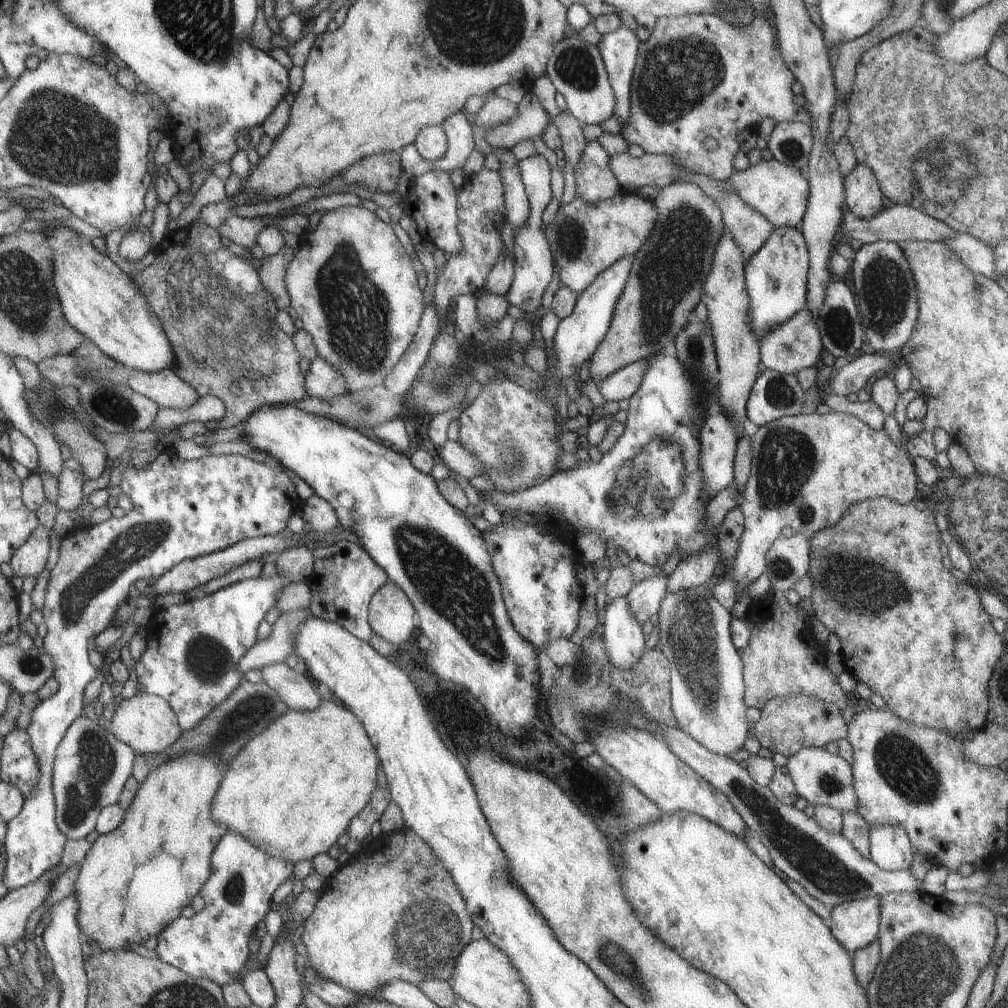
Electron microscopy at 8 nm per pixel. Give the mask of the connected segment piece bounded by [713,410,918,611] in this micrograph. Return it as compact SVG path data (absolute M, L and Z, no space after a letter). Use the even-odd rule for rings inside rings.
M842 411L827 414L788 415L767 425L753 428L750 435L753 456L751 473L741 494L739 508L745 521L740 547L733 568L727 571L720 584L713 588L716 600L729 611L742 589L756 580L766 570L765 554L772 543L781 536L786 526L812 536L822 529L834 526L852 505L864 499L886 497L900 504L908 504L916 496L916 475L910 456L894 446L883 429L872 430L861 419Z

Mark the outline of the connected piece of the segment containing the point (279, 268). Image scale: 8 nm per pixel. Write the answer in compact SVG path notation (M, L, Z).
M284 246L276 254L266 255L260 264L259 273L264 286L268 289L274 302L285 311L291 306L285 276L294 257L292 250Z

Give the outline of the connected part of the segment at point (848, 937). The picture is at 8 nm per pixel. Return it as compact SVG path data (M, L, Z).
M882 897L846 901L831 909L832 934L848 951L871 944L879 934Z

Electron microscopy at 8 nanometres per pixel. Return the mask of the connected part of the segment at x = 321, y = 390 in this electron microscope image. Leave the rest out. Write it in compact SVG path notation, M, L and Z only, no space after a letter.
M320 356L310 363L306 374L306 389L308 397L333 399L348 390L344 375Z

